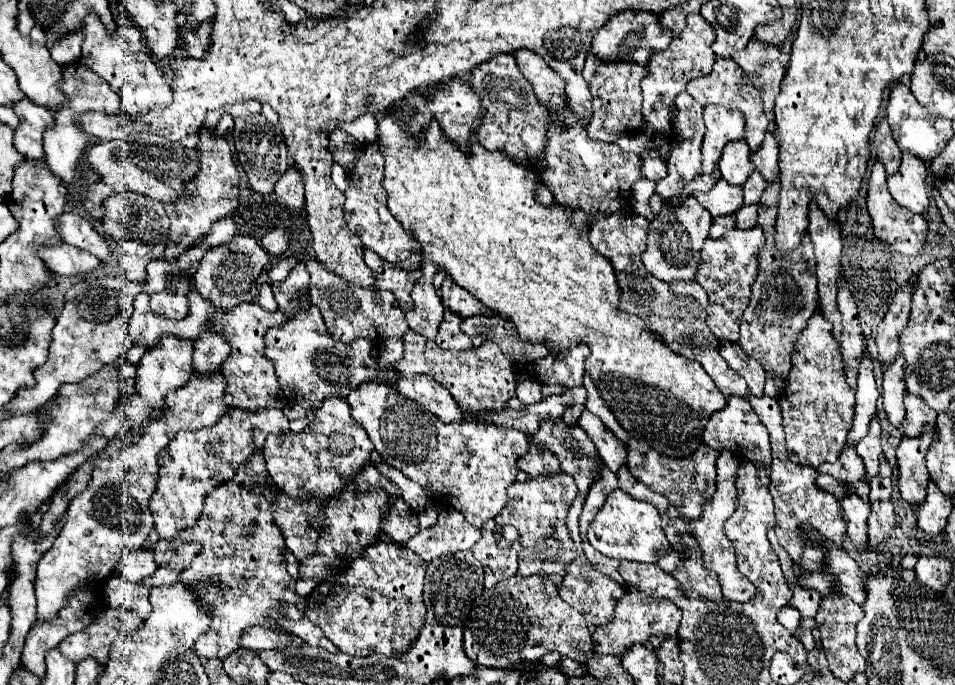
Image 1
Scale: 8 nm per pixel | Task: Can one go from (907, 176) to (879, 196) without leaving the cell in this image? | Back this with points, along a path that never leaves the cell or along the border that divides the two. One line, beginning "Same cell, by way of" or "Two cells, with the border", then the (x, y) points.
Two cells, with the border (888, 176), (887, 186), (891, 196), (909, 212), (924, 215)

